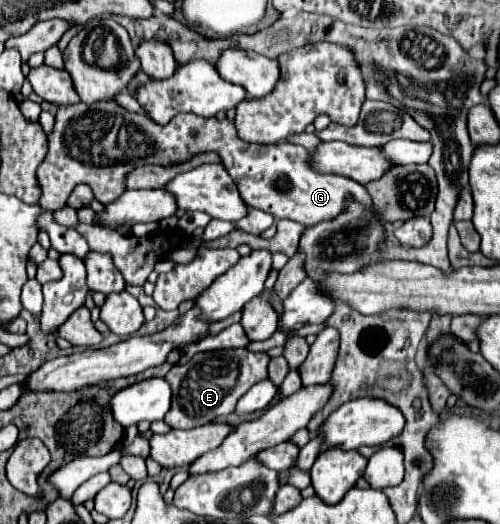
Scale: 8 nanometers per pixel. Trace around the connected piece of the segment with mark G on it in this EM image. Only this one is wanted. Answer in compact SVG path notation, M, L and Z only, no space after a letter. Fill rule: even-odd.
M115 100L113 102L95 102L91 106L85 106L83 102L73 104L73 106L59 106L55 112L55 128L47 136L49 142L49 152L41 166L37 168L37 182L41 186L41 198L39 206L43 210L55 212L63 206L67 206L67 198L73 192L77 184L87 184L93 190L93 198L101 204L115 202L127 188L125 188L125 174L129 170L135 170L137 166L145 164L161 164L161 166L171 166L171 164L181 164L189 162L193 156L203 154L203 152L215 152L219 154L225 170L229 170L229 176L239 184L239 192L243 200L251 208L259 208L265 212L275 214L277 218L289 218L295 220L303 226L313 226L321 220L331 220L335 218L343 206L345 206L345 196L353 194L353 198L365 206L371 204L371 198L359 182L353 182L351 178L339 176L339 174L321 174L313 168L311 164L311 154L297 144L281 142L281 144L247 144L237 136L235 122L225 118L223 122L217 118L201 118L197 114L177 114L173 122L161 126L147 118L145 114L133 114L119 106ZM99 138L115 138L115 158L105 156L105 152L99 146Z

